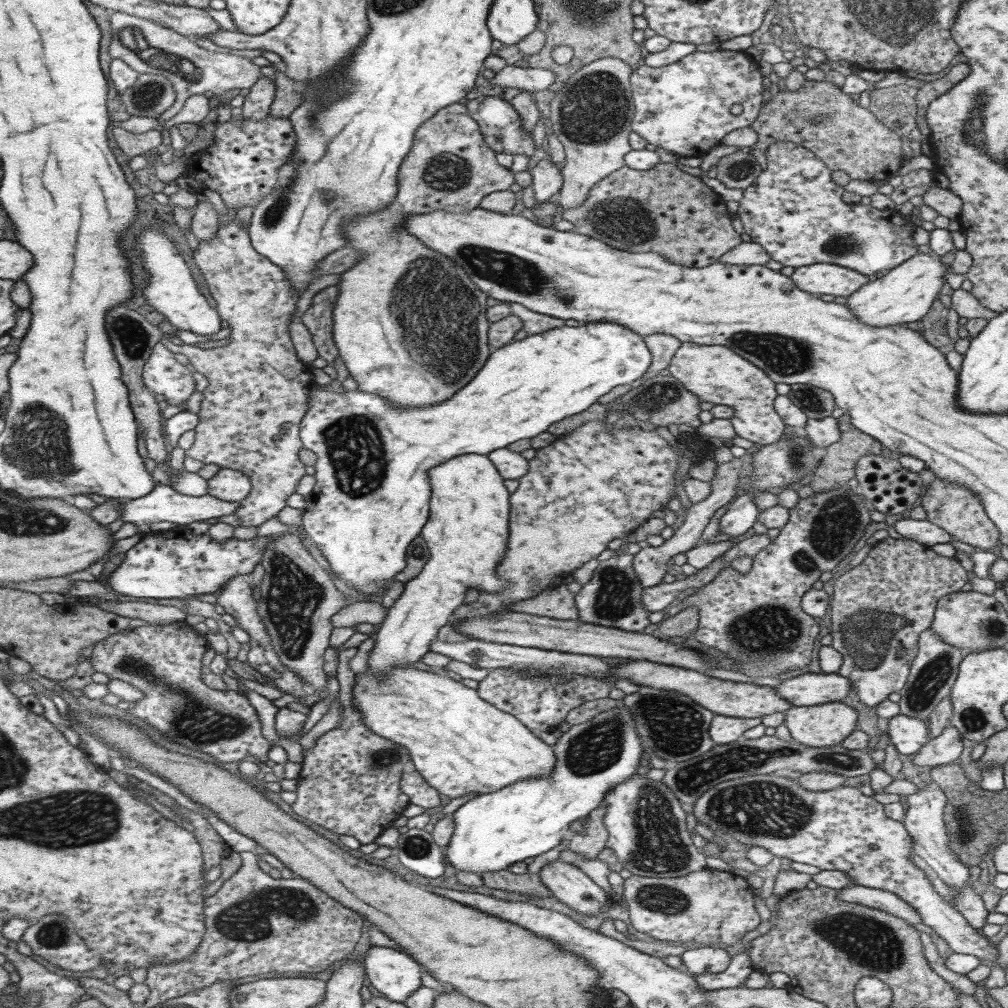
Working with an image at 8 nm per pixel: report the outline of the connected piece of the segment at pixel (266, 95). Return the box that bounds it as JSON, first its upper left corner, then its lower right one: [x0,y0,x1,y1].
[242,76,275,122]

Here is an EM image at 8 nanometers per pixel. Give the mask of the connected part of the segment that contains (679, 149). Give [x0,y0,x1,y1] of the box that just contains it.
[629,48,765,157]

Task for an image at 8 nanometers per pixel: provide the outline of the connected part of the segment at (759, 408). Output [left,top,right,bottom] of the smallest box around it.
[667,342,787,445]

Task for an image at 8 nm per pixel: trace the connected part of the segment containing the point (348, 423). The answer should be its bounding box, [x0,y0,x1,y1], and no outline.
[299,320,652,597]

